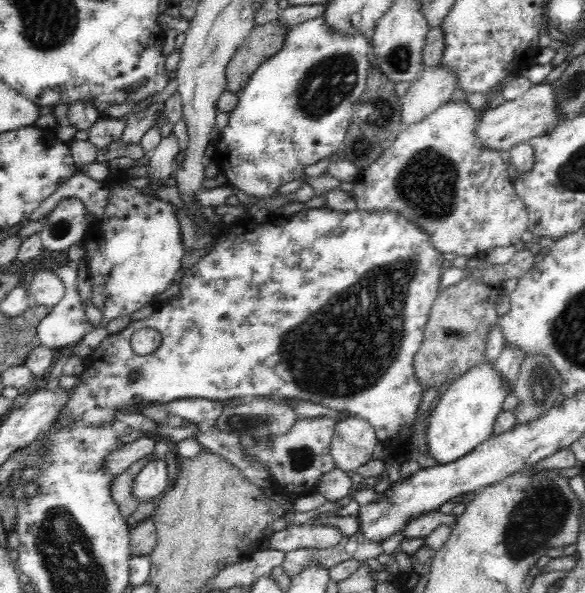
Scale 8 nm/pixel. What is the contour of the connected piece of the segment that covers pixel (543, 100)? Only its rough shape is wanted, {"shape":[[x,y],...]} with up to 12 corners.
{"shape":[[553,82],[480,112],[478,142],[509,150],[562,122]]}

